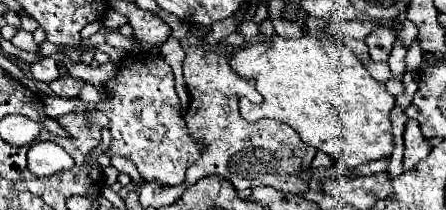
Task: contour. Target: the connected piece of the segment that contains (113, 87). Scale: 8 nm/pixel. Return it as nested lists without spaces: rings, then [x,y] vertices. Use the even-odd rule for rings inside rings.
[[[135,57],[131,63],[119,67],[117,75],[107,81],[105,89],[105,101],[88,103],[75,98],[71,111],[94,109],[105,113],[113,133],[113,145],[107,149],[109,157],[123,155],[131,159],[145,181],[157,179],[165,185],[181,185],[187,167],[201,155],[203,147],[199,143],[195,145],[187,133],[171,67],[161,57]]]

